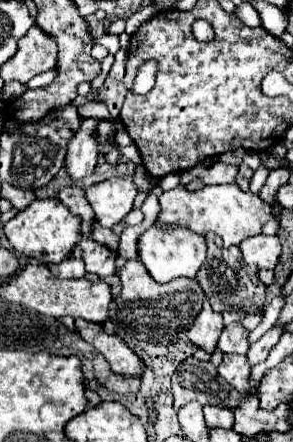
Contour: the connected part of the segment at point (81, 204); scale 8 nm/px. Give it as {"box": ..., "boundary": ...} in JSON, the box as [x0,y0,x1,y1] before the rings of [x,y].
{"box":[59,186,95,236],"boundary":[[[67,186],[59,192],[59,200],[75,214],[81,218],[81,234],[83,236],[89,236],[91,234],[91,228],[93,228],[93,222],[95,222],[95,214],[93,214],[93,208],[91,204],[87,202],[85,198],[85,192],[83,188],[79,186]]]}

